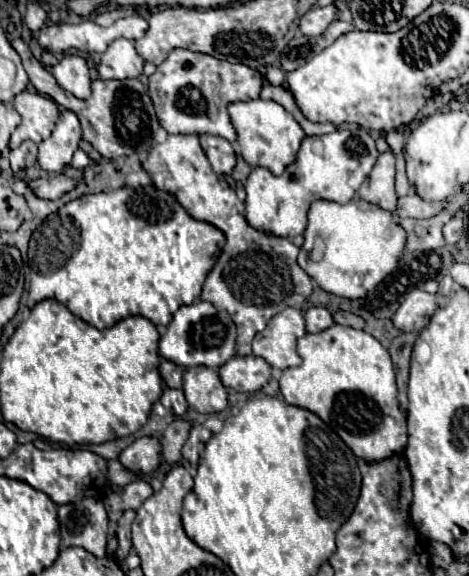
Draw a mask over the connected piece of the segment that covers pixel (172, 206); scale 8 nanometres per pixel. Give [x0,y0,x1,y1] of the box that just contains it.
[27,186,225,330]

